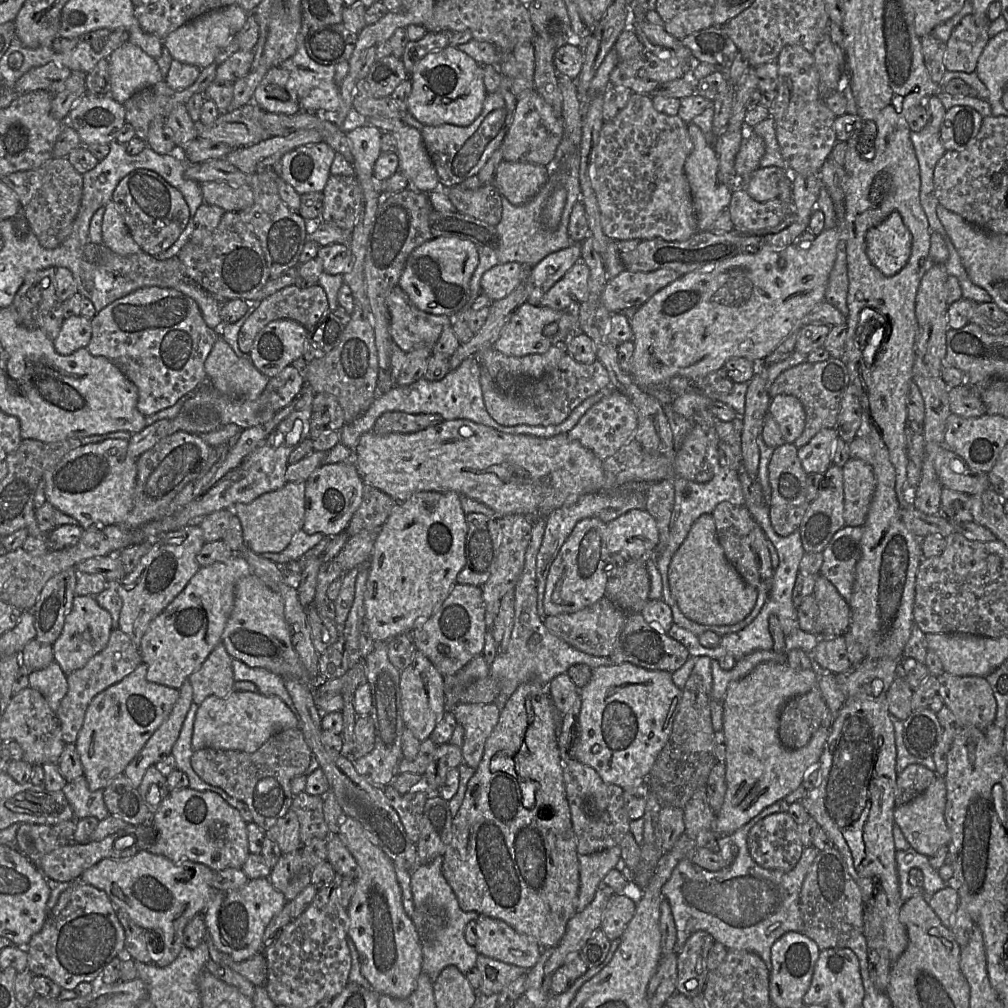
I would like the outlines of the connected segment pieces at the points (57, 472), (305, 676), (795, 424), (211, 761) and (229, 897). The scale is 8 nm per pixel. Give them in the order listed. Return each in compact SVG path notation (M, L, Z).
M107 439L73 449L43 475L46 501L76 519L80 527L123 525L133 507L136 460L128 456L128 442Z
M254 574L240 579L235 586L234 606L221 636L221 644L232 659L252 668L266 669L283 679L295 679L312 691L321 679L308 673L293 647L283 599Z
M780 394L771 398L768 414L778 424L785 443L793 444L805 428L805 410L795 396Z
M293 728L273 735L254 753L213 748L196 750L191 756L191 766L205 783L245 803L253 822L266 832L289 811L294 797L291 781L306 772L311 753L301 729Z
M256 878L238 889L215 891L203 913L203 920L216 948L241 962L260 952L267 925L286 902L284 895L272 886L268 878Z

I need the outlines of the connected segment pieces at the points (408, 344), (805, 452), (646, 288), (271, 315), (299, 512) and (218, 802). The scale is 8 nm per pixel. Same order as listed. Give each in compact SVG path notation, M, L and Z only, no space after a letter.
M394 287L387 296L390 334L394 343L405 353L419 347L434 347L445 327L453 326L453 318L433 315L418 309L401 287Z
M835 428L820 430L806 445L798 448L798 457L807 474L825 474L832 465L832 451L839 438Z
M624 269L617 277L607 280L601 303L610 313L639 307L680 276L672 269L652 272L631 272Z
M295 285L288 286L282 290L275 292L274 294L264 298L262 301L258 301L255 305L255 309L250 317L244 322L238 335L238 346L242 353L249 355L256 335L267 324L275 320L293 320L307 330L311 329L327 312L329 311L328 299L324 289L320 285L311 286L308 288L300 288Z
M305 481L287 482L278 490L265 493L248 504L236 504L232 511L240 520L243 539L254 553L278 553L302 529L305 513Z
M189 787L169 792L149 821L125 827L137 840L153 843L147 852L161 855L173 862L191 861L204 864L213 871L243 867L249 852L247 823L239 811L211 791Z

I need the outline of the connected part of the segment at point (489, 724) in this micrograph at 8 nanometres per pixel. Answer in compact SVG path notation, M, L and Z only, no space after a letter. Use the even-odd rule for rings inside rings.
M460 703L452 714L464 729L463 763L476 769L482 759L485 742L498 723L500 709L494 703Z

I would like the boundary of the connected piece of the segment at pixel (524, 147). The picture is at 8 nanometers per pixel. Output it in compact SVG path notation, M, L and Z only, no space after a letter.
M536 91L519 98L510 128L500 146L504 161L549 165L564 134L563 118L559 118L553 109Z

